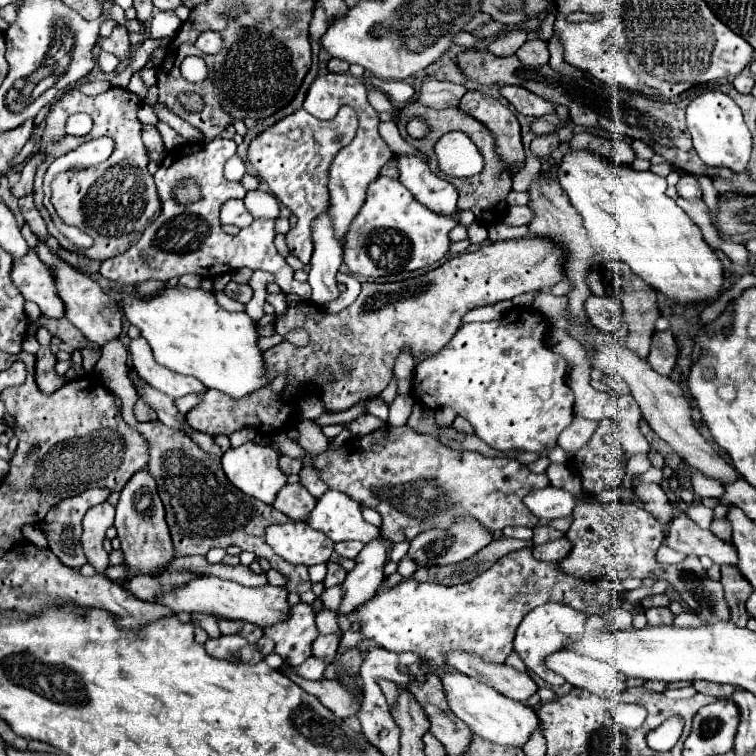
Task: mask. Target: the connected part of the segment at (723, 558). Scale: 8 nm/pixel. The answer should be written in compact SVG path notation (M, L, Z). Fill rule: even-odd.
M680 513L676 519L672 519L664 543L686 555L708 555L718 565L738 565L734 545L724 543L710 529L700 529L686 513Z

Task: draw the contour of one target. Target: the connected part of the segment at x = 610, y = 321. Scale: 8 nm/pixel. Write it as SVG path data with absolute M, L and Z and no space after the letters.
M590 295L584 303L584 309L590 317L590 323L594 323L594 327L598 327L600 331L608 333L612 331L612 325L618 327L622 321L622 307L614 297L596 297Z

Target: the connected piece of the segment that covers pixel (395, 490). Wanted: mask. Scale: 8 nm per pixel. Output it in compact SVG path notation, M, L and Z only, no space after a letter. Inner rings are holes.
M388 423L382 429L376 429L370 435L354 437L346 441L338 449L326 449L322 451L314 461L312 467L318 471L320 479L330 487L346 493L360 505L368 505L376 509L382 515L380 531L382 535L398 543L400 533L406 541L412 541L418 533L428 531L432 527L450 527L452 521L458 515L472 515L476 517L488 531L502 531L508 525L522 525L522 527L536 527L538 517L530 513L530 509L524 505L524 497L534 489L544 489L550 485L546 475L534 475L528 471L526 465L522 465L516 459L500 457L500 459L488 459L484 455L472 453L472 451L454 451L450 447L442 447L438 439L432 435L416 433L414 429L402 427L392 429Z

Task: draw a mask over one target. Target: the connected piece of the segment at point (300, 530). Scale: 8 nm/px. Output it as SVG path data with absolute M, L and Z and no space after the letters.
M288 521L282 525L270 525L266 529L266 543L288 563L316 565L328 563L334 543L320 531L314 531L308 523Z

